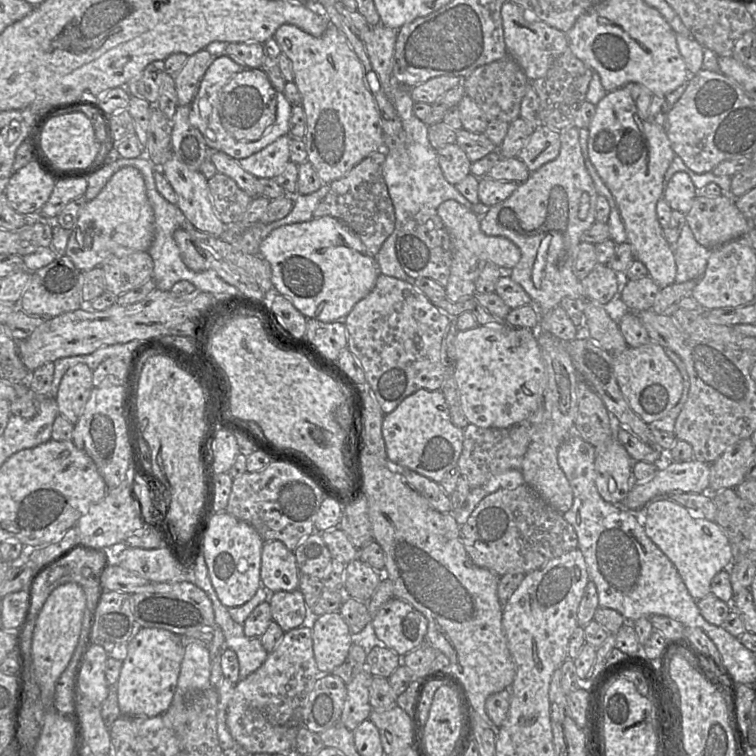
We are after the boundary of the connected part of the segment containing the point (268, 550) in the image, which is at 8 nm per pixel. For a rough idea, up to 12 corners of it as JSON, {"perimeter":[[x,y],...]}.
{"perimeter":[[264,541],[262,587],[297,590],[300,574],[293,551]]}

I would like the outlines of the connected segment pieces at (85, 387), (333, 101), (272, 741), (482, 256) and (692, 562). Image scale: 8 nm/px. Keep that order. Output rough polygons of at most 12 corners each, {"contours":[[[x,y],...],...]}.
{"contours":[[[78,363],[64,374],[59,412],[76,424],[85,410],[93,371]],[[330,24],[281,25],[324,185],[386,156],[363,65]],[[312,628],[285,632],[234,684],[230,734],[250,753],[299,755],[322,675]],[[454,200],[437,207],[452,246],[446,298],[475,296],[486,263],[513,268],[519,247],[490,236]],[[669,498],[642,512],[647,536],[695,600],[733,553],[721,527]]]}

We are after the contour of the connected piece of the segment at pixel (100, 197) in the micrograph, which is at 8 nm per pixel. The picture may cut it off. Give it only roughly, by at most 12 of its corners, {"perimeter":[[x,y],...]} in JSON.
{"perimeter":[[118,170],[80,209],[65,256],[79,271],[148,251],[142,174]]}

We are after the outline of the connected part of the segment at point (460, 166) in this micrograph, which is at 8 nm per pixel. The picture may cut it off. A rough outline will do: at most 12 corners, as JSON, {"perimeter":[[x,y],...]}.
{"perimeter":[[457,143],[437,149],[453,186],[470,174],[471,161]]}

